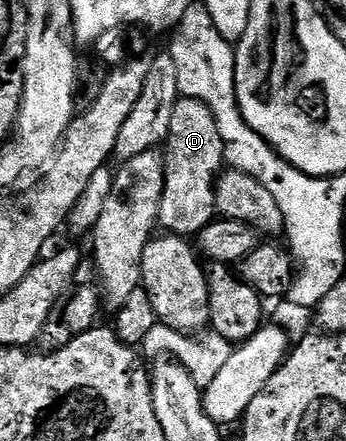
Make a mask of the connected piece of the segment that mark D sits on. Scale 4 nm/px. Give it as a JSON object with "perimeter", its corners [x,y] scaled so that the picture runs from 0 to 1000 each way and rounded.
{"perimeter":[[[514,224],[509,249],[497,254],[497,286],[474,329],[474,351],[480,358],[480,413],[468,456],[462,458],[457,508],[465,515],[480,515],[471,519],[483,528],[549,540],[581,526],[590,512],[601,512],[624,497],[618,429],[653,372],[653,333],[636,308],[636,286],[601,238],[575,227]]]}

